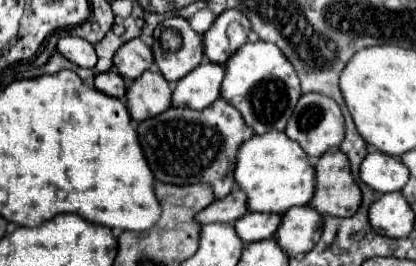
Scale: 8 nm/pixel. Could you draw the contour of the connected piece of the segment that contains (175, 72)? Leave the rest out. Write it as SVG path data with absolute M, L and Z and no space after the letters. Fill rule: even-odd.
M171 18L165 20L153 34L153 54L155 62L161 70L161 74L175 84L185 74L189 74L193 68L197 68L203 62L203 36L197 34L185 20ZM163 30L175 30L181 36L181 48L175 52L167 52L161 46L161 32Z

